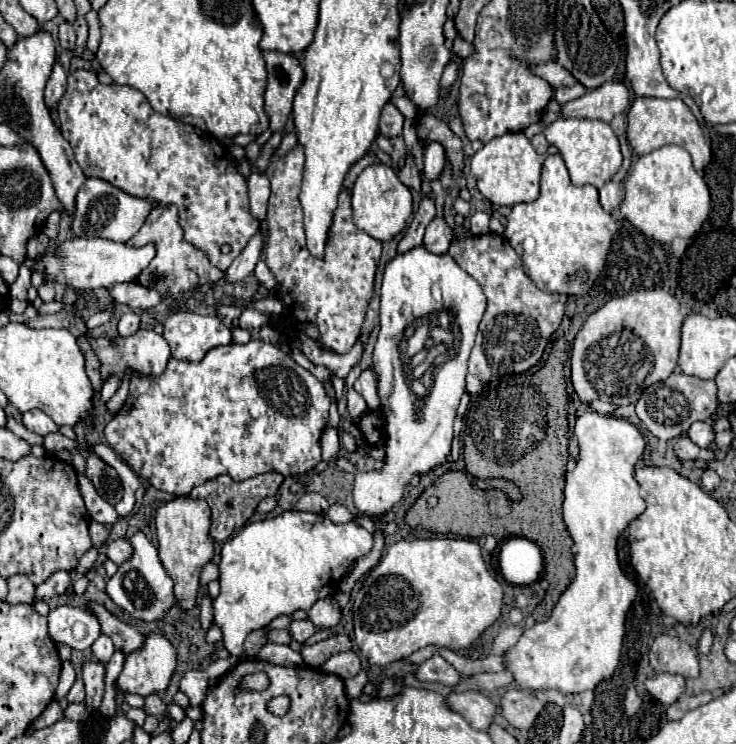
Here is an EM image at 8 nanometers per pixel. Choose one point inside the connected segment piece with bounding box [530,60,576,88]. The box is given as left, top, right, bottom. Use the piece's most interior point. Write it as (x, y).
(558, 77)

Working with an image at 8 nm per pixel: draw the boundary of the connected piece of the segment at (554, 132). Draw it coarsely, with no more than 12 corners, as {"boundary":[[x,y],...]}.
{"boundary":[[556,120],[542,130],[576,186],[600,188],[622,164],[610,124]]}

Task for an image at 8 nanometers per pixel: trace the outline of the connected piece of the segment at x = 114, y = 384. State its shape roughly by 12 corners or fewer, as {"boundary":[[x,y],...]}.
{"boundary":[[112,375],[101,387],[100,400],[107,402],[121,380]]}

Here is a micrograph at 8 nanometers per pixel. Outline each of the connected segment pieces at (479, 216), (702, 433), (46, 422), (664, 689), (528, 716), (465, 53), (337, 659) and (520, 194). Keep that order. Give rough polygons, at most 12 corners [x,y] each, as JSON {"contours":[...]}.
{"contours":[[[474,212],[470,232],[474,236],[488,234],[488,214]],[[694,422],[688,436],[700,448],[708,448],[714,430],[708,422]],[[42,410],[22,414],[22,424],[40,436],[58,432]],[[654,674],[646,690],[664,706],[686,692],[682,676]],[[510,688],[502,714],[514,728],[530,728],[544,704],[530,692]],[[459,35],[454,39],[451,52],[464,60],[473,53],[473,45]],[[342,652],[326,660],[324,672],[342,680],[360,672],[360,658]],[[524,132],[490,140],[472,158],[494,206],[534,202],[542,158]]]}

